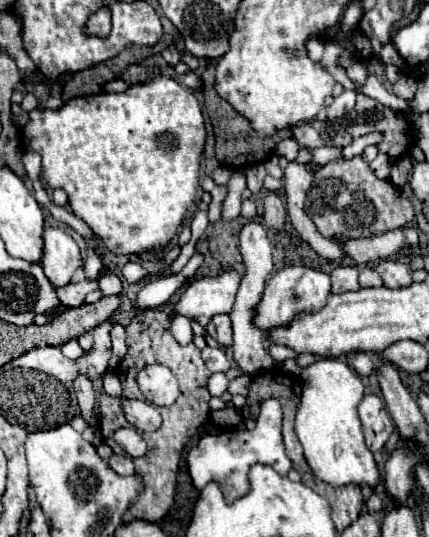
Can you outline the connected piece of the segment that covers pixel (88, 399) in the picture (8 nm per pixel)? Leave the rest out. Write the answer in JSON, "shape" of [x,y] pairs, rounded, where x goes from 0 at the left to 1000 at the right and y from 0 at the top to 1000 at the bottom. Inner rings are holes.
{"shape":[[[177,698],[177,709],[172,709],[172,728],[177,728],[177,739],[182,739],[182,754],[186,754],[186,773],[196,777],[200,788],[210,791],[224,791],[228,780],[224,780],[224,769],[219,769],[219,750],[224,750],[224,732],[219,732],[219,721],[214,721],[214,709],[200,702],[200,698]]]}

